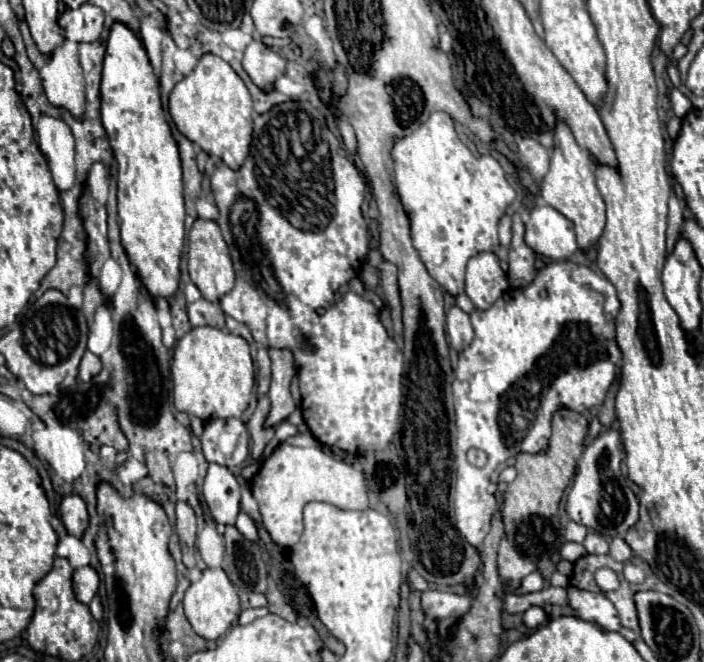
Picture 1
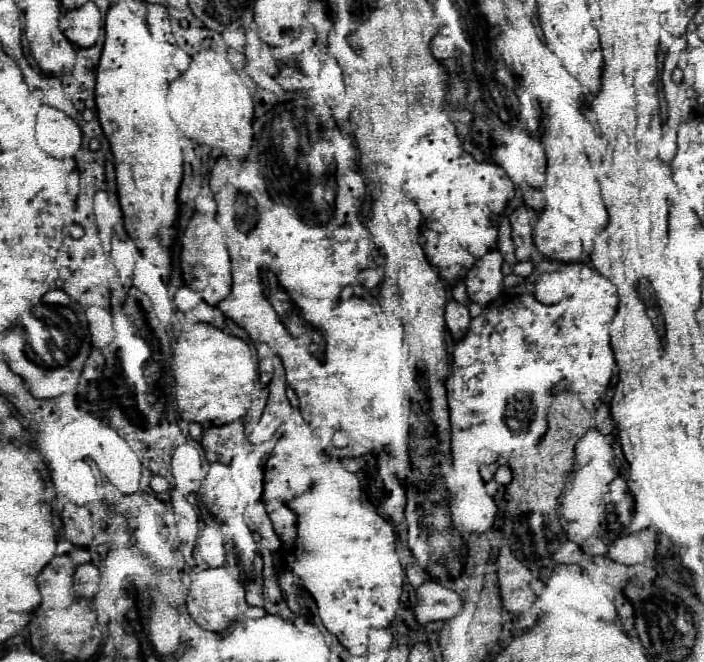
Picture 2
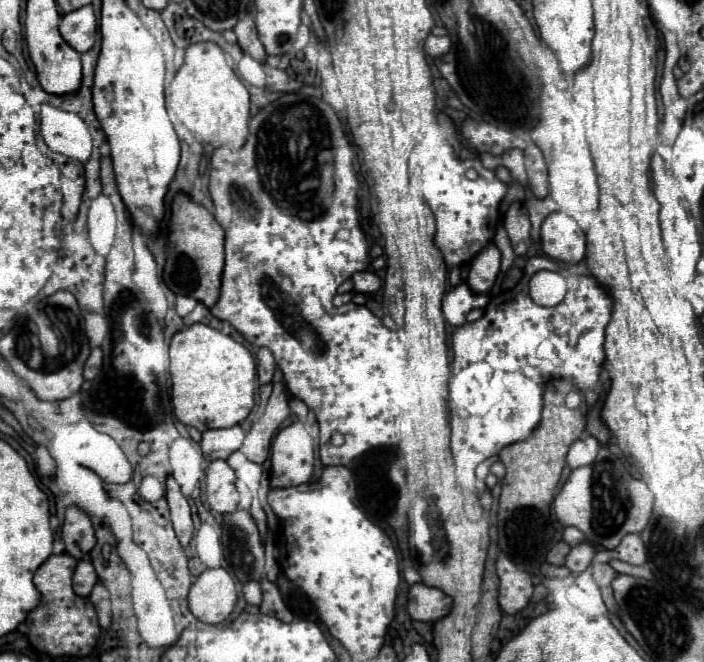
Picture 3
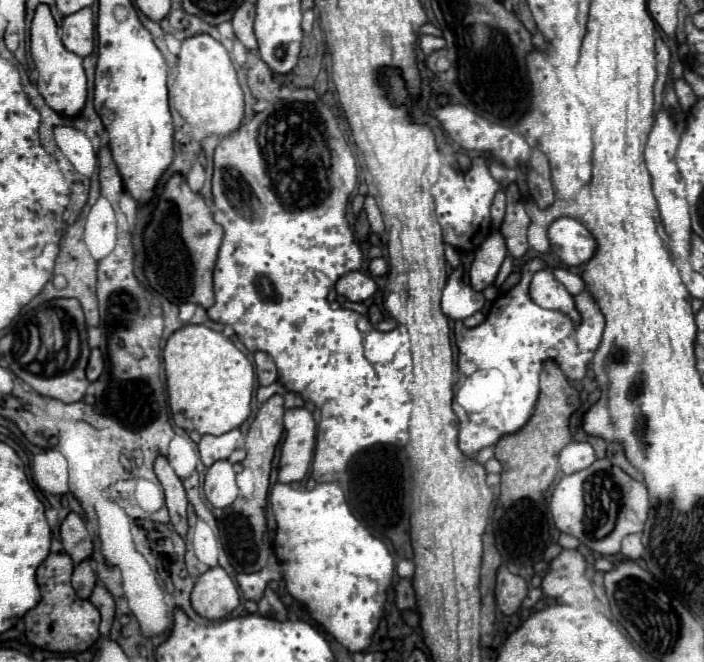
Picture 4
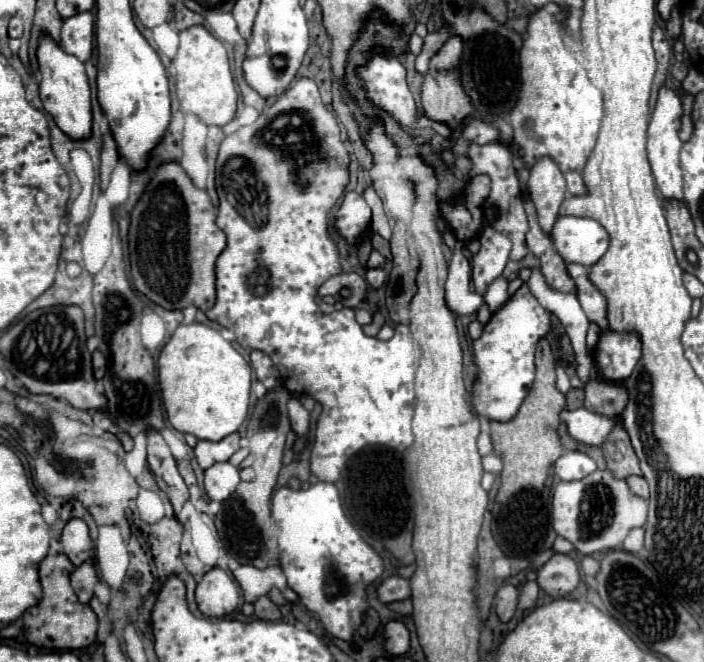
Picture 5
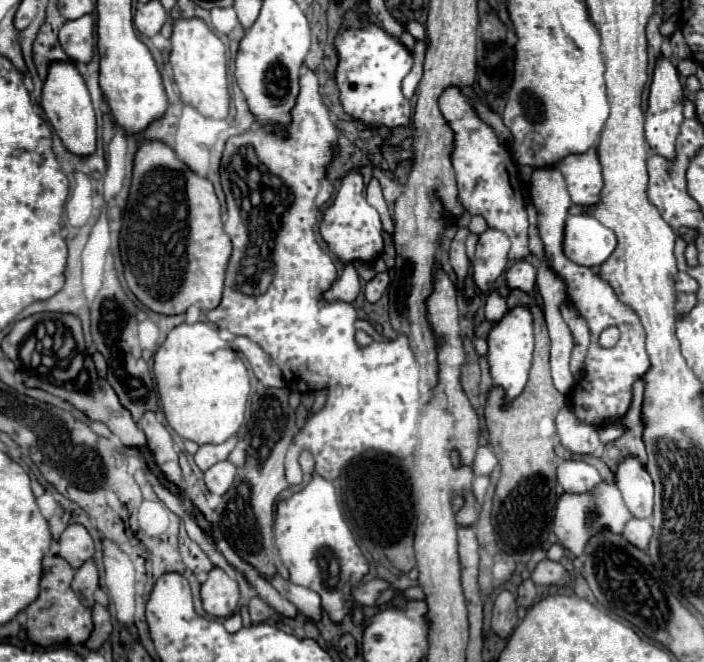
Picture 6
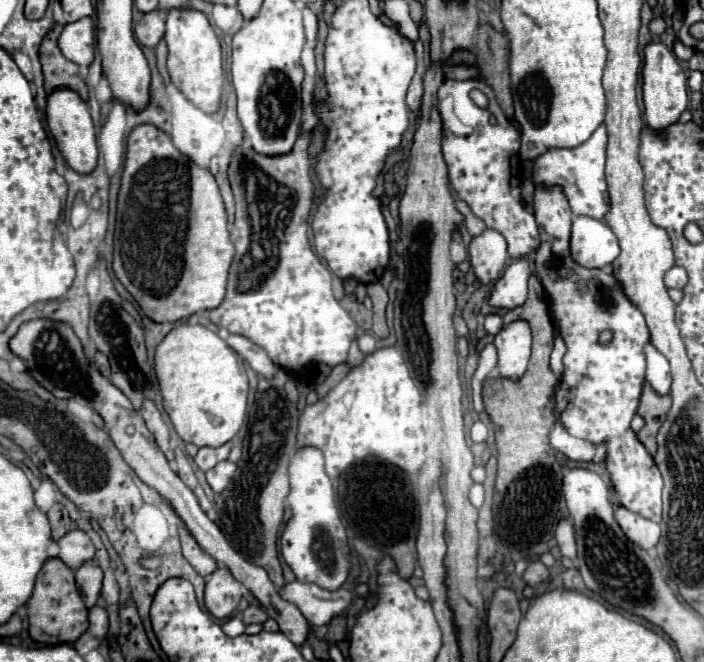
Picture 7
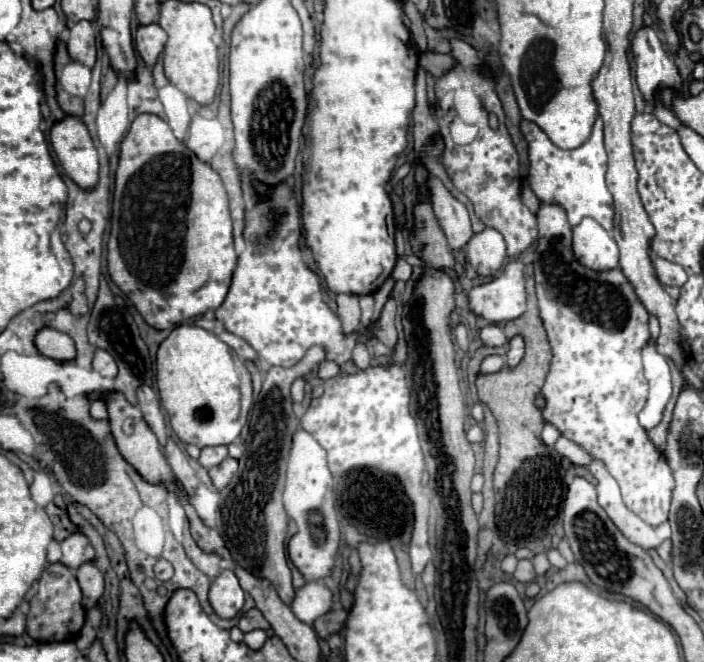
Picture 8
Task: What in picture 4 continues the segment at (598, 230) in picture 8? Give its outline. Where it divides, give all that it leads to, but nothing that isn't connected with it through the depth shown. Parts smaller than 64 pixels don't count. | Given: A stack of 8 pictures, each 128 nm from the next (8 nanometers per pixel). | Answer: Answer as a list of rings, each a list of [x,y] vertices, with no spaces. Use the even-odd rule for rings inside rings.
[[[558,218],[548,230],[552,252],[566,266],[580,266],[596,254],[596,238],[576,218]]]

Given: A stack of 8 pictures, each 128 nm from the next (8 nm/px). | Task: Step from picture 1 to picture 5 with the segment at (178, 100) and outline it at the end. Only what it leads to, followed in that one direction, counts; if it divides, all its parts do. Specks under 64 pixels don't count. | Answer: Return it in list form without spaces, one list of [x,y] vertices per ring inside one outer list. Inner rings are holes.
[[[190,26],[180,32],[180,48],[172,60],[176,78],[176,96],[180,100],[180,110],[196,114],[202,122],[224,126],[236,114],[238,94],[234,88],[230,62],[224,44],[212,36],[204,26]]]

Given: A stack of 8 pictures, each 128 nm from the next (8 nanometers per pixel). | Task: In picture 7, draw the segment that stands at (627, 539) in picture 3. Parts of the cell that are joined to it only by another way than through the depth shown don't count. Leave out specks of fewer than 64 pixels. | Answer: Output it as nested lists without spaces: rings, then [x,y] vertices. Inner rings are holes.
[[[614,504],[614,518],[620,524],[622,532],[634,544],[640,544],[640,548],[644,548],[644,550],[654,548],[662,538],[660,524],[642,518],[640,514],[634,514],[634,512],[630,512],[628,508],[624,508],[620,504]]]

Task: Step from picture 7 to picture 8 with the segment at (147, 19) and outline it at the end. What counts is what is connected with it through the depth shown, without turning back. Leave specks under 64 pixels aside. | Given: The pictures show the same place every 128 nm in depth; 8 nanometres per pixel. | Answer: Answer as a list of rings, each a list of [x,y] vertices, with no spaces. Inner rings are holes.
[[[158,24],[140,26],[136,32],[136,50],[146,66],[154,66],[166,44],[166,32]]]

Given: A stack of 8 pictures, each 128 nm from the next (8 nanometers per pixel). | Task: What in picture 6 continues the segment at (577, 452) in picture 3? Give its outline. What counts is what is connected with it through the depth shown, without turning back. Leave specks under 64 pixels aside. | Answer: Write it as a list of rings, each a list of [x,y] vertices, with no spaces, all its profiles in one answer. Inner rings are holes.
[[[564,460],[558,466],[558,482],[568,494],[590,494],[600,480],[598,470],[582,460]]]

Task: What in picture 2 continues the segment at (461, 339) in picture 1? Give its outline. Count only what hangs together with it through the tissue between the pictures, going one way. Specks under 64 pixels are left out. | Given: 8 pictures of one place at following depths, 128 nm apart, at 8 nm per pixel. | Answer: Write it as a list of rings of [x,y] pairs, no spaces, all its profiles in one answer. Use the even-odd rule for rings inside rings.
[[[450,300],[448,306],[446,306],[446,324],[450,328],[450,332],[456,336],[456,338],[462,338],[466,328],[470,326],[472,318],[468,314],[468,306],[458,302],[458,300]]]

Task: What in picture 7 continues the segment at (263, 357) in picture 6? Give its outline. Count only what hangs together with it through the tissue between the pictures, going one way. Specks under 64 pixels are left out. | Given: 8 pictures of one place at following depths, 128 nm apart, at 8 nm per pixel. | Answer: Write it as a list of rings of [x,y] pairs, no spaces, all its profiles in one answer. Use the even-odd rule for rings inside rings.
[[[230,334],[230,336],[226,338],[226,344],[228,344],[232,350],[236,350],[236,352],[250,364],[250,368],[252,368],[256,374],[262,374],[264,378],[272,378],[272,376],[276,374],[278,366],[268,358],[268,354],[266,354],[260,346],[252,344],[248,338],[238,336],[238,334]]]

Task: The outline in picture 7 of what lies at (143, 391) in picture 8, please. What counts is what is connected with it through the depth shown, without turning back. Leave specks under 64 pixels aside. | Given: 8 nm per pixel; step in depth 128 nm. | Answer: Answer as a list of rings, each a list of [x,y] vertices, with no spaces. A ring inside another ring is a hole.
[[[144,398],[144,404],[142,404],[142,410],[140,410],[140,416],[144,418],[148,430],[154,434],[156,444],[160,446],[160,450],[166,454],[168,460],[172,460],[172,458],[174,458],[174,452],[170,450],[170,444],[168,444],[168,426],[164,424],[162,414],[158,412],[156,404],[154,404],[150,398]]]

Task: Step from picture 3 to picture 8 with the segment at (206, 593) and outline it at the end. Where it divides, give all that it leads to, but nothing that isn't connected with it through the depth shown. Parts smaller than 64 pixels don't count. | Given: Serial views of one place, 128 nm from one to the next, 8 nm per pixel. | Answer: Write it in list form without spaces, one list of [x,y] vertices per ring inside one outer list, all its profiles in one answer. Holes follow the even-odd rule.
[[[224,570],[210,588],[210,604],[220,618],[234,618],[244,606],[244,590],[232,570]]]

